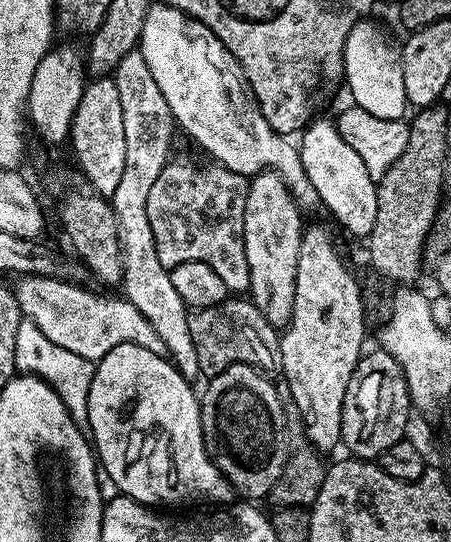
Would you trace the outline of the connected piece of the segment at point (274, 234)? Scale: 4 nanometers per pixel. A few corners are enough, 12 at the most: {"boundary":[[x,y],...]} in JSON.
{"boundary":[[279,173],[249,180],[250,300],[277,327],[294,311],[302,211]]}

